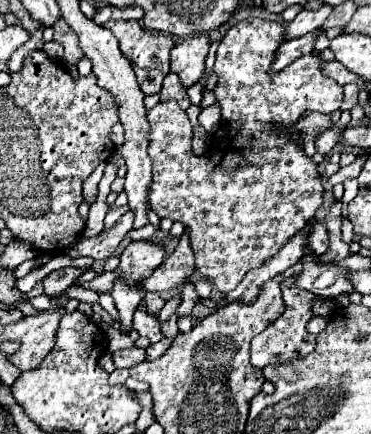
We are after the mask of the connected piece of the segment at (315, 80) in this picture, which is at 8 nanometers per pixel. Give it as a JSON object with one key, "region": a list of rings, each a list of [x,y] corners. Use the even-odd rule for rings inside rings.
{"region":[[[246,18],[238,24],[234,24],[226,36],[222,38],[220,46],[218,46],[218,52],[216,52],[216,64],[214,64],[214,72],[218,74],[218,86],[214,90],[220,106],[222,106],[222,130],[224,130],[224,138],[220,142],[214,142],[212,148],[202,154],[202,156],[196,156],[192,152],[192,124],[186,116],[186,112],[182,112],[176,104],[176,100],[168,100],[168,102],[158,102],[152,110],[146,112],[146,120],[148,120],[148,156],[152,162],[152,192],[150,192],[150,204],[152,204],[152,210],[160,216],[160,218],[170,218],[172,222],[182,222],[186,228],[188,228],[188,234],[190,234],[190,246],[194,250],[194,258],[196,258],[196,270],[206,276],[212,284],[216,284],[216,288],[220,292],[230,292],[238,286],[238,282],[244,278],[244,274],[252,268],[258,268],[260,264],[264,264],[266,258],[274,256],[280,249],[295,236],[316,214],[316,210],[320,208],[322,204],[322,194],[324,194],[324,186],[322,186],[322,178],[320,178],[320,172],[318,172],[318,166],[312,162],[310,156],[304,154],[302,146],[298,142],[292,140],[292,136],[288,134],[276,134],[272,130],[272,124],[280,124],[280,126],[290,126],[290,124],[296,124],[298,119],[306,110],[316,110],[316,112],[334,112],[340,108],[342,104],[342,86],[338,86],[332,78],[328,78],[324,72],[322,72],[322,60],[314,54],[308,54],[308,56],[302,56],[300,60],[292,62],[288,68],[284,68],[279,72],[270,72],[270,65],[274,61],[274,54],[270,52],[268,48],[268,40],[276,40],[274,46],[280,46],[286,38],[284,38],[284,26],[278,24],[278,22],[270,22],[270,20],[262,20],[262,18]]]}

